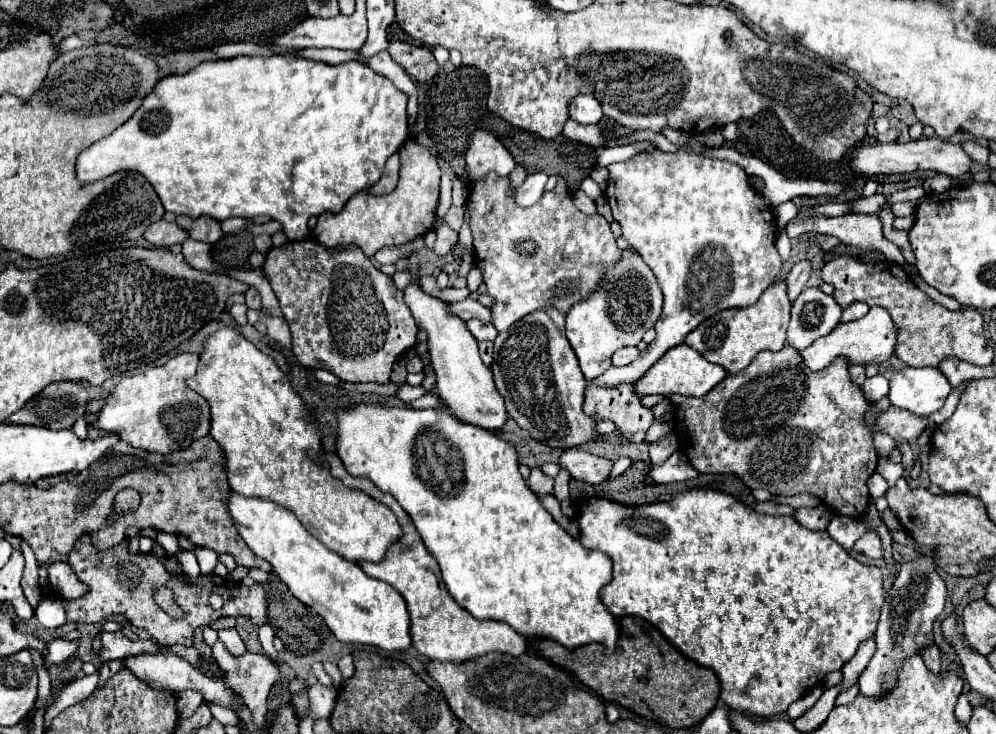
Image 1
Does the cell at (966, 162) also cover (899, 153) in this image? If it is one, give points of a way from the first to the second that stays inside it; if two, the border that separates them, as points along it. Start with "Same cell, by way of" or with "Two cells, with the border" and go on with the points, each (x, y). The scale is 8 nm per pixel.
Same cell, by way of (923, 157)

